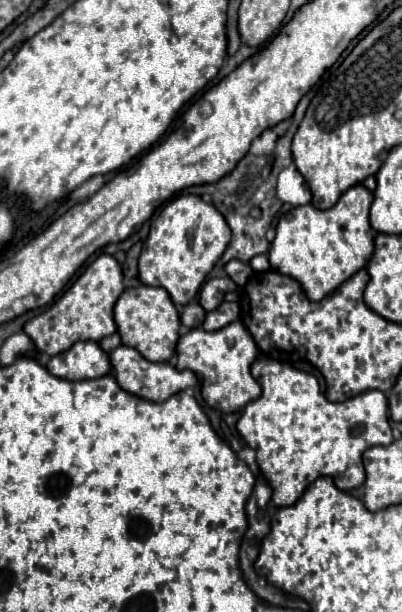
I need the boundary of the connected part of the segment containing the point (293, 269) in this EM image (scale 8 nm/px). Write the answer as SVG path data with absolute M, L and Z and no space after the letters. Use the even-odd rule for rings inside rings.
M357 184L349 188L329 210L319 210L311 204L289 210L279 218L277 236L271 242L271 266L281 274L299 280L311 300L325 298L347 278L365 268L373 254L375 236L369 224L371 202L373 192L369 192L363 184Z

